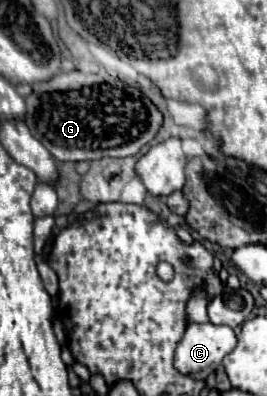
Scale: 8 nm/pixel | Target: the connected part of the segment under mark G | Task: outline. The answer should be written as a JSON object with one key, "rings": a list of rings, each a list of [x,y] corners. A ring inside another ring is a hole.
{"rings":[[[79,70],[61,72],[47,82],[33,84],[33,94],[25,102],[27,128],[61,162],[133,156],[153,140],[163,124],[161,112],[141,90],[111,76],[83,74]]]}

